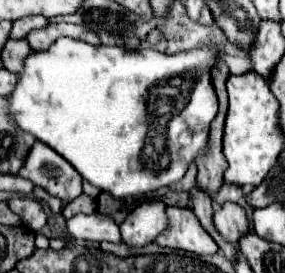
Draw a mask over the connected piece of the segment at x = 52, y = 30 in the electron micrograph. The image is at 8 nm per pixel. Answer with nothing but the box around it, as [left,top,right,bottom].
[26,23,100,51]

